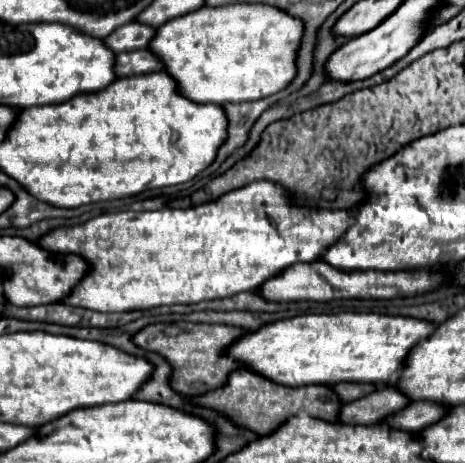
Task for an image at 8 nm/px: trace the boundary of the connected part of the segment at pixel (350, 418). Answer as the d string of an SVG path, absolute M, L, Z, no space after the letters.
M386 385L362 399L346 403L340 411L340 421L348 425L372 425L386 419L386 415L404 409L408 403L410 399L402 391Z

